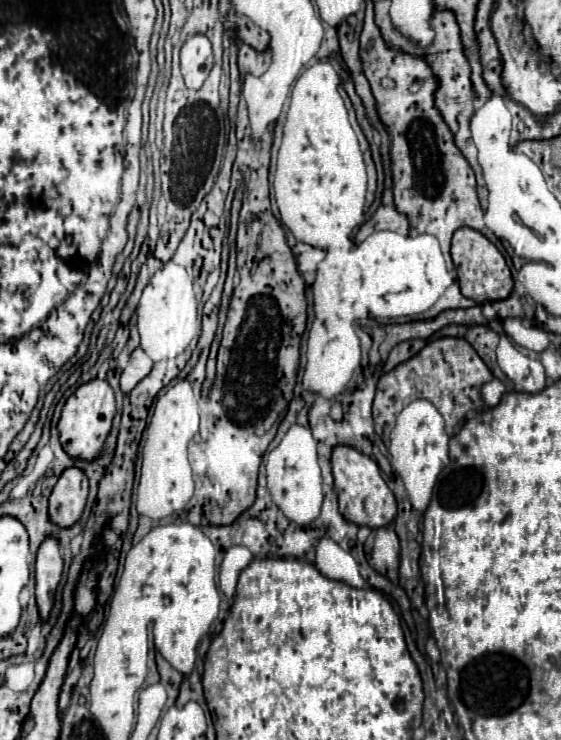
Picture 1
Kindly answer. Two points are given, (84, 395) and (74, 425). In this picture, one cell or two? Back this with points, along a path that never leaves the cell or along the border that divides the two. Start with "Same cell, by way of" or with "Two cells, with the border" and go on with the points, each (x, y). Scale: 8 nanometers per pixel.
Same cell, by way of (90, 412)

